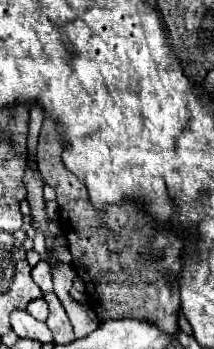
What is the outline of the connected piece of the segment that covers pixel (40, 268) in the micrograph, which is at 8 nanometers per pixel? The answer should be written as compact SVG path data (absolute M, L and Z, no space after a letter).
M39 262L35 268L33 268L33 272L31 272L31 276L33 276L33 280L35 280L35 284L47 294L47 292L53 292L53 282L51 282L51 266L47 264L47 262Z

